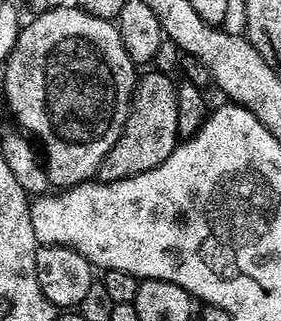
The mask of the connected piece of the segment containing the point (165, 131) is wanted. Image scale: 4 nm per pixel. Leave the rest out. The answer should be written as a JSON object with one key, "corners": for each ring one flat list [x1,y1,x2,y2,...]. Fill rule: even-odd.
{"corners":[[150,72,138,79,135,96,131,104,131,115,123,129,123,135,117,140,115,147,105,156,97,178,100,183,120,182,141,176,145,172,153,172,175,151,181,141,177,124,176,83,168,75]]}

